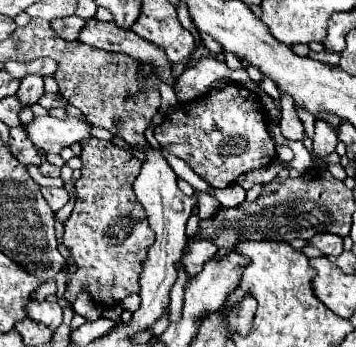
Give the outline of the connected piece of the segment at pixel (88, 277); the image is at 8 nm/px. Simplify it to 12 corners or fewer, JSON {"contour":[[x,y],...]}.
{"contour":[[84,139],[64,221],[66,299],[140,293],[152,239],[132,191],[142,163]]}

